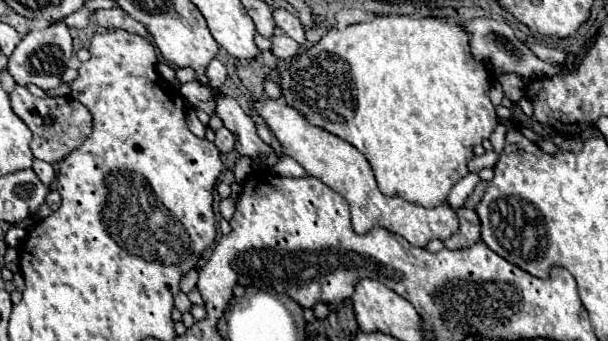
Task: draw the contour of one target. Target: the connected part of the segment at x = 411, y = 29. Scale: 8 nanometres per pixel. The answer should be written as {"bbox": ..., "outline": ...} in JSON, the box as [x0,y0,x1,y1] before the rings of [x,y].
{"bbox":[279,17,497,209],"outline":[[[375,17],[371,23],[357,23],[357,25],[349,25],[343,31],[339,29],[331,29],[315,47],[303,51],[301,55],[297,55],[289,67],[283,67],[279,71],[279,83],[283,89],[283,97],[287,99],[289,105],[293,105],[299,113],[303,113],[307,117],[307,121],[311,125],[323,127],[329,133],[341,137],[343,141],[355,145],[369,161],[369,165],[373,167],[375,179],[379,183],[379,189],[383,195],[397,195],[409,203],[433,209],[439,207],[447,201],[447,195],[451,191],[451,187],[463,179],[469,171],[467,171],[467,161],[473,157],[473,147],[481,145],[483,139],[489,139],[489,135],[495,131],[497,127],[497,115],[495,115],[495,107],[489,101],[489,87],[491,87],[491,77],[487,67],[477,61],[471,51],[469,51],[469,35],[465,33],[465,29],[457,23],[457,21],[439,21],[435,17],[425,17],[425,19],[413,19],[413,17]]]}

